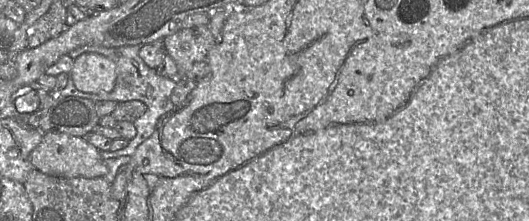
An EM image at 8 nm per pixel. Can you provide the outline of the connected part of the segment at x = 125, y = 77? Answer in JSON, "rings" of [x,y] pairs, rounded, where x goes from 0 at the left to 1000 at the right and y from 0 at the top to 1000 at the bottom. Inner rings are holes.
{"rings":[[[153,208],[138,231],[134,231],[127,249],[119,249],[112,262],[112,271],[93,303],[87,317],[87,335],[108,344],[113,330],[125,330],[130,339],[130,362],[125,394],[108,416],[110,434],[129,439],[129,434],[146,434],[161,448],[174,452],[178,462],[189,457],[217,457],[221,466],[238,462],[238,457],[251,457],[263,452],[268,457],[276,475],[274,511],[259,534],[251,561],[257,579],[257,615],[248,629],[236,670],[231,670],[223,683],[189,683],[191,710],[197,719],[208,715],[223,715],[229,706],[244,706],[248,710],[259,665],[280,629],[291,597],[299,548],[323,498],[329,493],[329,471],[323,457],[323,425],[333,389],[335,357],[319,357],[306,344],[301,344],[295,330],[293,312],[280,303],[274,281],[263,253],[265,208],[229,208],[229,213],[214,213],[214,217],[200,217],[195,208]],[[157,240],[181,240],[195,249],[208,271],[212,271],[219,294],[219,380],[216,403],[210,416],[200,421],[161,421],[149,412],[138,371],[136,357],[136,303],[140,271]]]}

